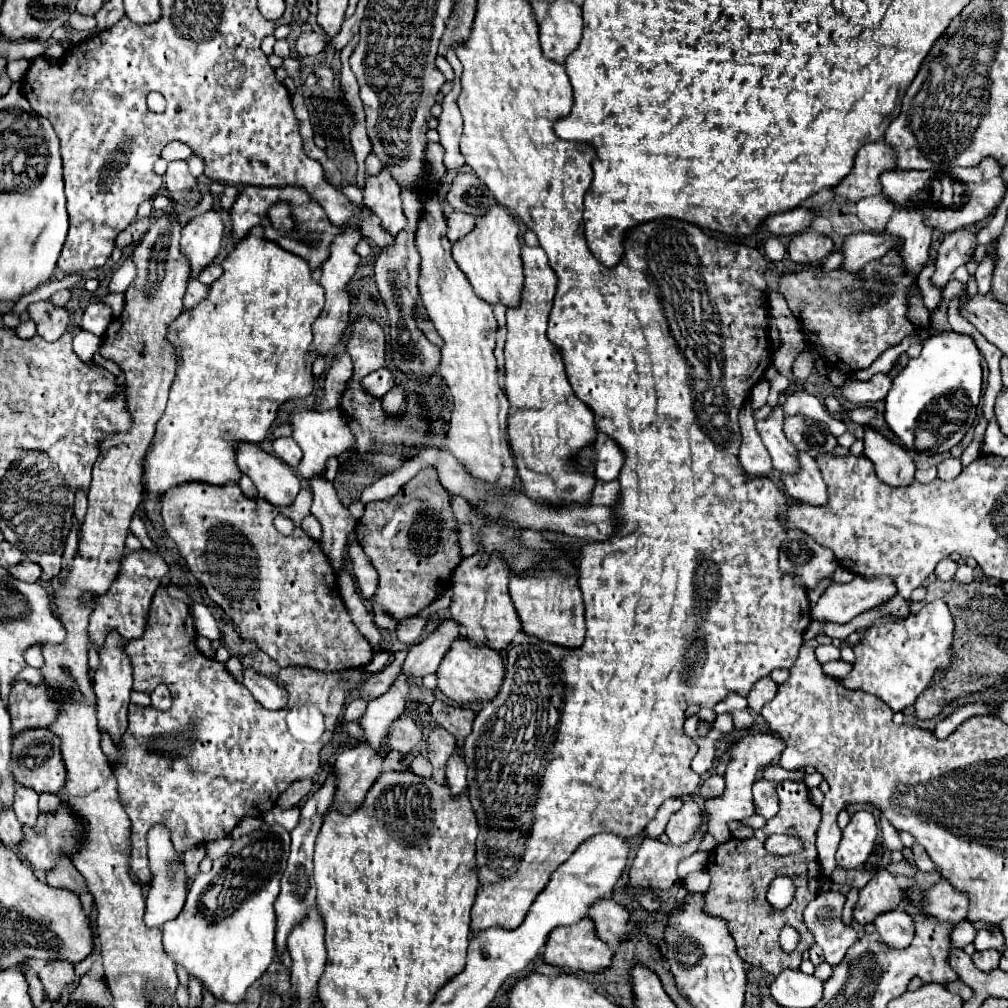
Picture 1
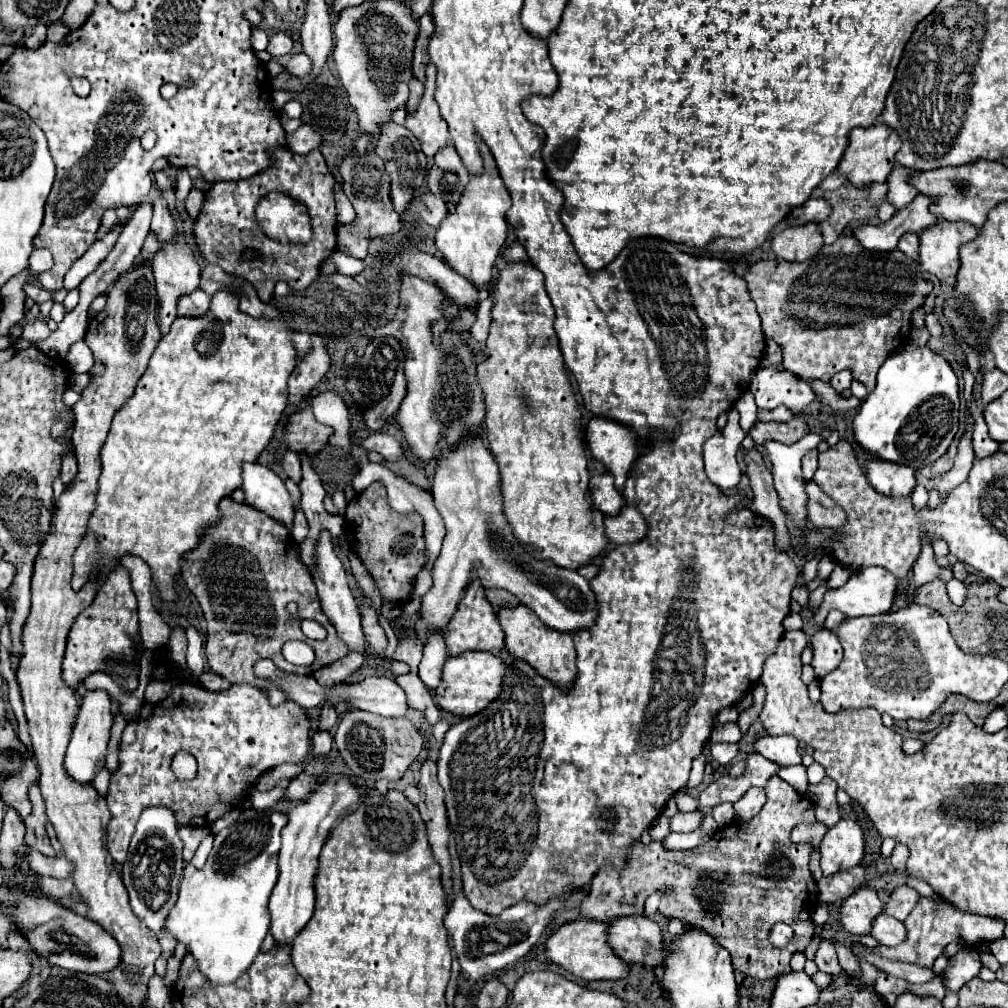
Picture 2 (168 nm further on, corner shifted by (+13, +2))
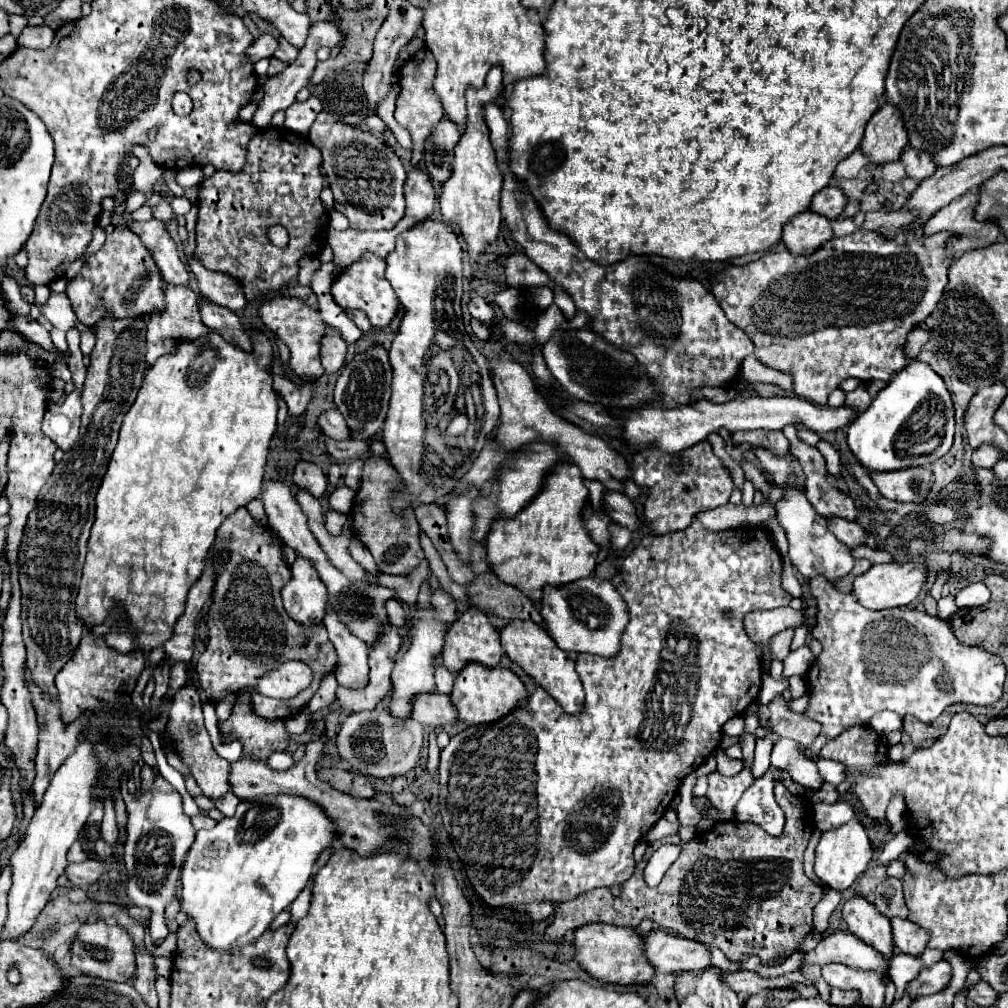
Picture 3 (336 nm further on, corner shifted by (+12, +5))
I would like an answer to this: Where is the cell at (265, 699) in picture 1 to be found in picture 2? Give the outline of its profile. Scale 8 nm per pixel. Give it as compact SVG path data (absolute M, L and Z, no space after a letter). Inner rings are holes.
M230 496L220 500L220 520L208 526L202 532L198 546L184 554L180 560L180 576L200 602L208 624L206 658L210 670L236 684L252 682L254 686L260 686L260 690L268 694L272 706L278 706L282 700L286 700L286 694L278 688L268 688L266 682L254 676L252 664L256 660L270 658L280 670L312 674L350 652L348 646L340 642L336 628L322 612L314 580L310 570L300 566L298 544L290 536L290 530L282 522L248 504L238 504ZM288 602L298 604L300 618L316 620L322 624L328 630L326 640L306 638L300 630L300 624L290 620L286 612ZM288 640L308 642L316 652L314 664L302 668L286 662L282 656L282 646Z

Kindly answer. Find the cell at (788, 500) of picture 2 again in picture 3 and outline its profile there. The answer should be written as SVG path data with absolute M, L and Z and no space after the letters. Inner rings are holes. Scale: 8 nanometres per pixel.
M797 487L785 489L785 499L777 501L777 519L781 521L789 539L789 559L805 579L823 575L833 587L837 587L837 581L853 571L855 559L851 557L851 549L839 543L835 535L827 529L825 519L819 517L813 511L813 505L807 501L805 491Z

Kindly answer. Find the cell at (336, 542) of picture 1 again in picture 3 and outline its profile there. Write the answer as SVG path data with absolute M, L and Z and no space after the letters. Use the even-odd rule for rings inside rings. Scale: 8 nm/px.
M329 607L327 615L323 619L325 629L329 633L329 639L337 651L339 663L335 669L337 683L347 689L361 689L369 681L369 665L367 665L367 653L369 647L361 643L339 619L337 613Z

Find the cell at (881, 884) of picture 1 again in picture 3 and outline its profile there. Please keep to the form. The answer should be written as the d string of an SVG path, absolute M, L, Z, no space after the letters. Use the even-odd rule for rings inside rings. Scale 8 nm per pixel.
M851 897L843 905L843 919L847 923L847 929L863 939L869 947L873 947L877 953L881 953L887 961L893 959L893 935L891 935L891 923L883 915L877 913L877 909L865 899L865 897Z

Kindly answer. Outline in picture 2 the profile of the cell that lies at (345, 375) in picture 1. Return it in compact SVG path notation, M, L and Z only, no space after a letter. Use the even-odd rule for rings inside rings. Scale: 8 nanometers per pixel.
M302 408L288 416L288 422L284 426L284 442L288 448L292 448L296 454L318 454L328 438L332 436L332 428L320 424L314 418L312 408Z

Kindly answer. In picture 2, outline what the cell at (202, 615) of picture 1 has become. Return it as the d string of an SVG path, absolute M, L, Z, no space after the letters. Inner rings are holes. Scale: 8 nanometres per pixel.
M188 624L186 628L186 636L188 636L188 654L186 654L186 662L188 668L192 670L192 674L200 676L204 672L204 652L202 652L202 636L200 632Z

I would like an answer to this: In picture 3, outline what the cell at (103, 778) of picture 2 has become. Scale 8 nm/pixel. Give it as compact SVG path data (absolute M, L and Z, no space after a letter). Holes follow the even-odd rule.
M111 801L105 803L105 817L103 817L103 823L101 823L101 835L109 845L117 843L117 823L115 823L115 811L113 811Z

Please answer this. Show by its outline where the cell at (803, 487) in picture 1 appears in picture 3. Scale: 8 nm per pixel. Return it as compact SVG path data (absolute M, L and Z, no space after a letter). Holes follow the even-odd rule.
M829 517L827 527L841 543L849 545L851 549L867 543L867 531L853 521L845 521L845 519L839 519L839 517Z

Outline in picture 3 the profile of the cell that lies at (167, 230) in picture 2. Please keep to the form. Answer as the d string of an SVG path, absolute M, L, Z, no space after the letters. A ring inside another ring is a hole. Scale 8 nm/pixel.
M151 219L147 223L131 223L131 229L151 249L153 259L155 259L157 267L161 269L163 281L173 283L173 285L185 285L185 283L189 283L187 265L181 261L177 245L169 237L169 231L167 231L167 227L161 221Z

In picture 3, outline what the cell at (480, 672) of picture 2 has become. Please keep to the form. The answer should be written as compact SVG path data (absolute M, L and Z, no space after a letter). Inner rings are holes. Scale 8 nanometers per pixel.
M469 663L457 677L455 687L451 693L451 701L459 711L459 719L467 725L481 725L481 723L495 723L509 715L509 711L517 711L527 703L527 691L521 679L507 667L493 667L487 669L477 663Z

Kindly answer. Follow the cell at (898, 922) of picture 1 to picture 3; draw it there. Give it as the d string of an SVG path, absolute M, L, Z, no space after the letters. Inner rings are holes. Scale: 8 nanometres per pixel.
M891 919L893 925L893 941L901 953L919 957L929 941L929 933L917 927L913 921L907 919Z

